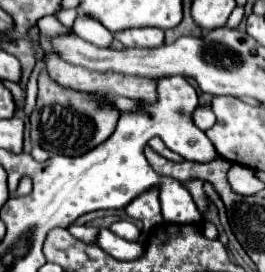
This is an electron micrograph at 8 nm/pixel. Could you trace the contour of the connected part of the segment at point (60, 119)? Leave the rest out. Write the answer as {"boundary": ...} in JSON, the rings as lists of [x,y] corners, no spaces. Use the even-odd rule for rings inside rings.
{"boundary":[[[44,70],[38,76],[38,98],[36,108],[30,114],[30,140],[34,146],[42,146],[50,154],[82,156],[94,146],[110,138],[116,128],[116,110],[110,106],[96,106],[96,96],[64,90]]]}

